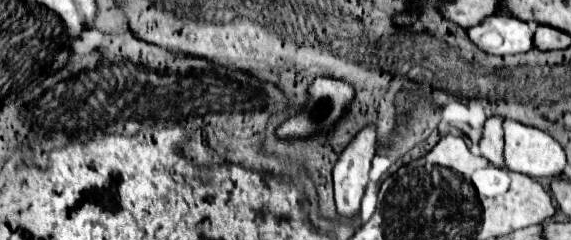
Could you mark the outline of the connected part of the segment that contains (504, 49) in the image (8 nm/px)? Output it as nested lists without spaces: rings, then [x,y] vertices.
[[[489,16],[483,24],[467,30],[469,38],[487,54],[521,54],[533,48],[533,30],[527,22],[511,16]]]

